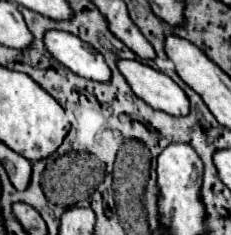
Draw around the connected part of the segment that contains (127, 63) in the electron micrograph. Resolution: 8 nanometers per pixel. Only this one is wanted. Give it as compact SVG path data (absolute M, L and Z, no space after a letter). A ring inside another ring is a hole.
M118 60L120 74L126 78L132 92L154 110L168 112L172 116L188 114L188 98L182 88L166 74L142 64L138 60Z

